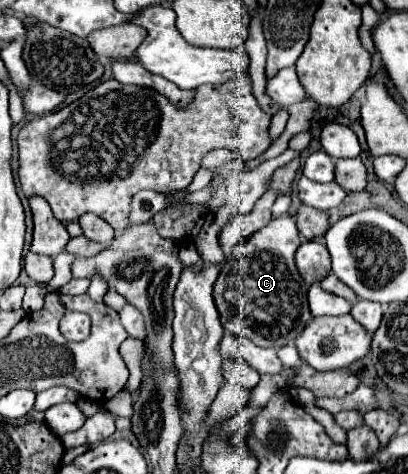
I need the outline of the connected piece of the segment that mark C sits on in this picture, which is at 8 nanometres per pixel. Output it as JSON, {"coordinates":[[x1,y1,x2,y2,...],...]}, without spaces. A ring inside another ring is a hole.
{"coordinates":[[291,216,271,220,265,228,243,240,225,260,213,288,213,300,223,328,243,336,261,348,283,348,311,322,307,304,307,284,295,268,293,254,301,244,299,230]]}

